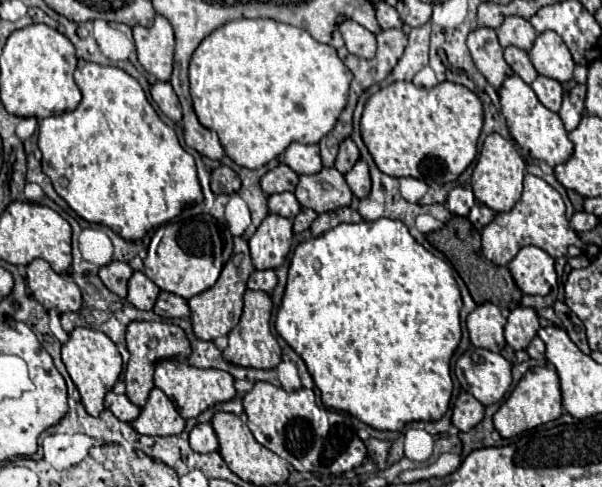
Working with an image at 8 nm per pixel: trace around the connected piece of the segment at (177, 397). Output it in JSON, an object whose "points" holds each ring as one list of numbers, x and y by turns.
{"points":[[162,360,156,366,156,374,154,374,154,384,156,388,160,388,170,400,174,400,174,404,178,406,182,418,194,418,200,412,204,412,206,408,220,404,220,402,228,402,236,396,234,390,234,378,224,372,224,370,200,370,176,360]]}

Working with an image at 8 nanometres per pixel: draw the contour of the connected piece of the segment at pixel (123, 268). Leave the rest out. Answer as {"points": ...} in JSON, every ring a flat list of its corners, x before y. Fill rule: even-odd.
{"points":[[110,262,108,266,100,268,100,278,104,282,104,286,118,294,120,298,126,298,128,294,128,280,134,274,134,270,126,264,126,262]]}

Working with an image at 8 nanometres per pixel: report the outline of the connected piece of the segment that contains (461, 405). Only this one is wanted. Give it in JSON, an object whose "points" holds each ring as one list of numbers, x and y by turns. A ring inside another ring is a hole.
{"points":[[462,392,462,394,456,398,454,410,452,410,452,424,454,424,458,430,468,432,468,430,474,428,482,418,484,418,484,406,482,406,472,394]]}

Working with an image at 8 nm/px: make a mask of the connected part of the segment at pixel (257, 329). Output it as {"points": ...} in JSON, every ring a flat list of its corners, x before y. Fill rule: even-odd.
{"points":[[246,290,244,294,244,312,240,322,228,334,228,346,222,352,224,360,246,366,246,368,276,368,280,364,280,346,270,332,270,314,272,314,272,300,266,292]]}

